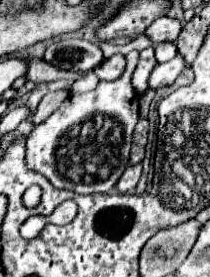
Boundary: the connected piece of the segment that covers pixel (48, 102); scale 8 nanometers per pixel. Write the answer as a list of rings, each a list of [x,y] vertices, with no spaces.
[[[56,91],[56,93],[48,93],[42,101],[40,101],[40,105],[36,107],[36,111],[34,111],[34,119],[32,119],[32,125],[40,125],[42,121],[46,121],[60,105],[62,105],[62,101],[68,97],[68,91]]]

